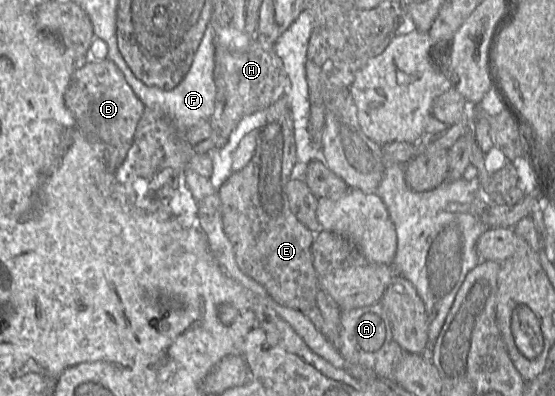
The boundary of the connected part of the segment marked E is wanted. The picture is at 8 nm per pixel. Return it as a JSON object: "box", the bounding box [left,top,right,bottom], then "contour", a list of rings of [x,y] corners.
{"box":[219,96,342,350],"contour":[[[284,96],[267,108],[265,123],[254,130],[257,130],[256,147],[251,160],[244,168],[233,172],[219,191],[225,234],[233,246],[238,268],[260,283],[277,303],[301,311],[338,350],[342,311],[319,285],[311,252],[315,234],[296,218],[289,206],[286,186],[297,155],[292,115]]]}

